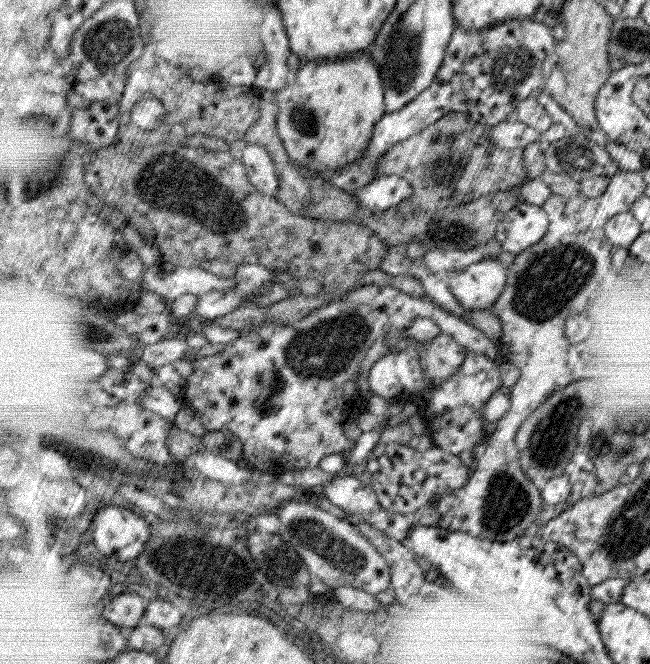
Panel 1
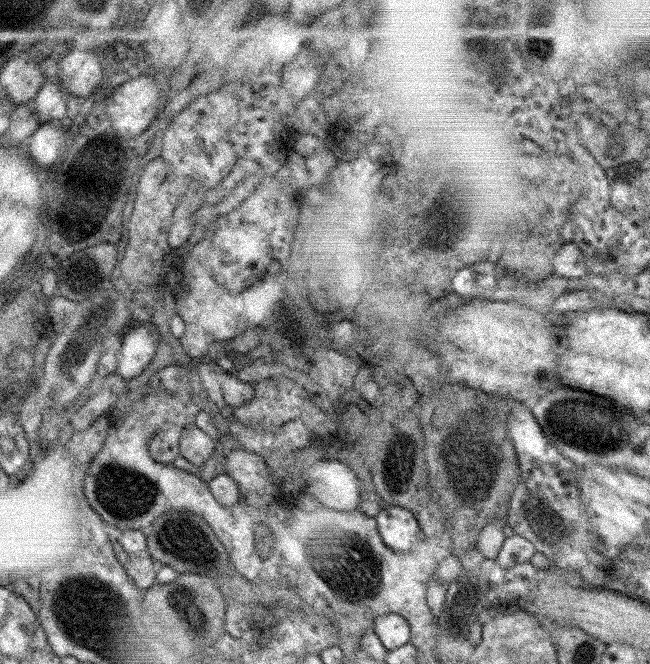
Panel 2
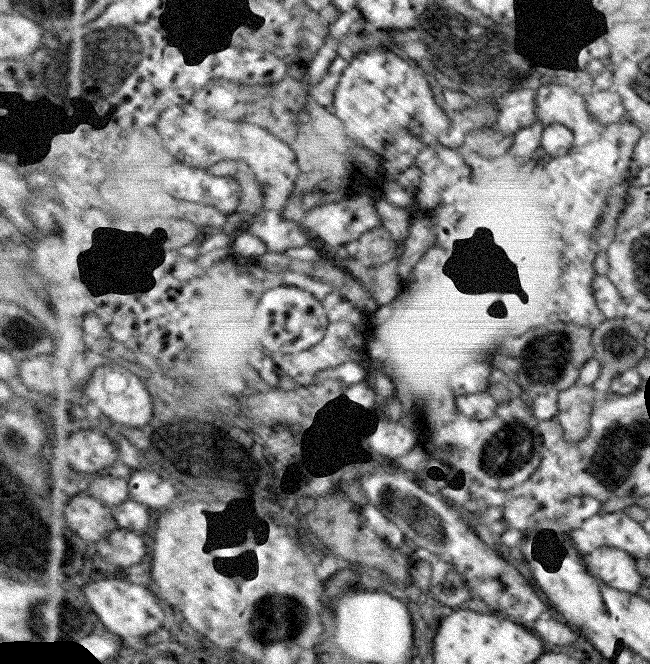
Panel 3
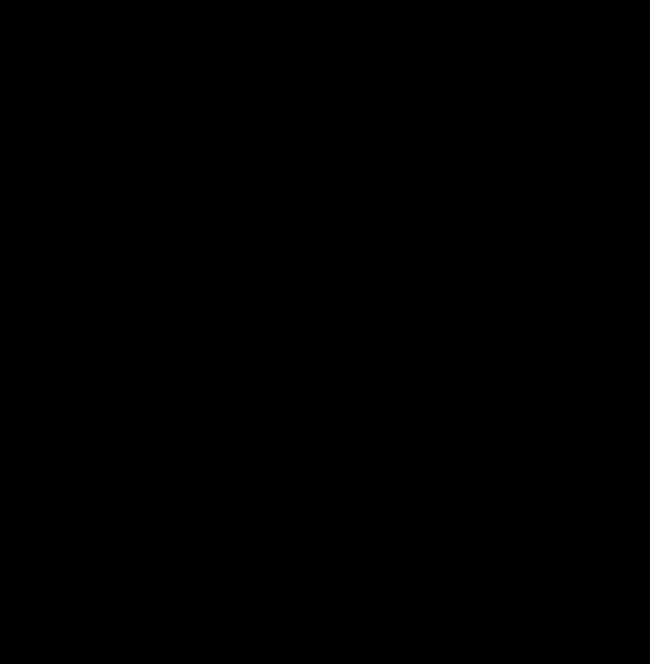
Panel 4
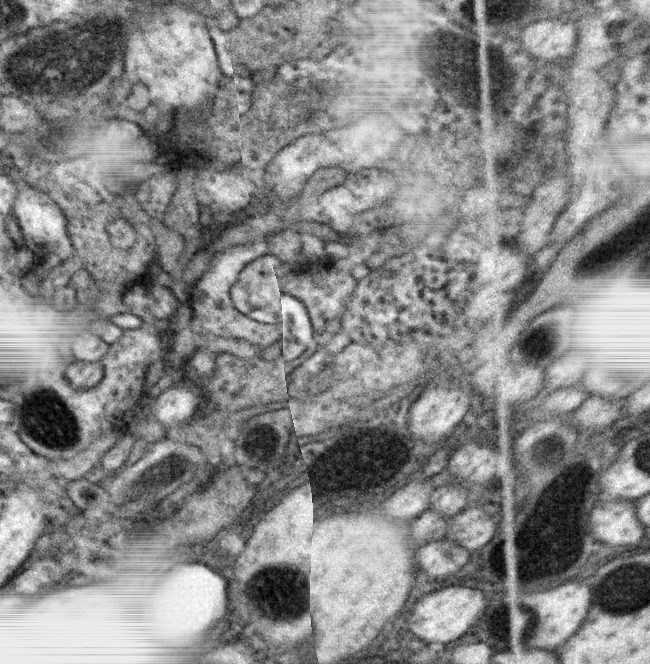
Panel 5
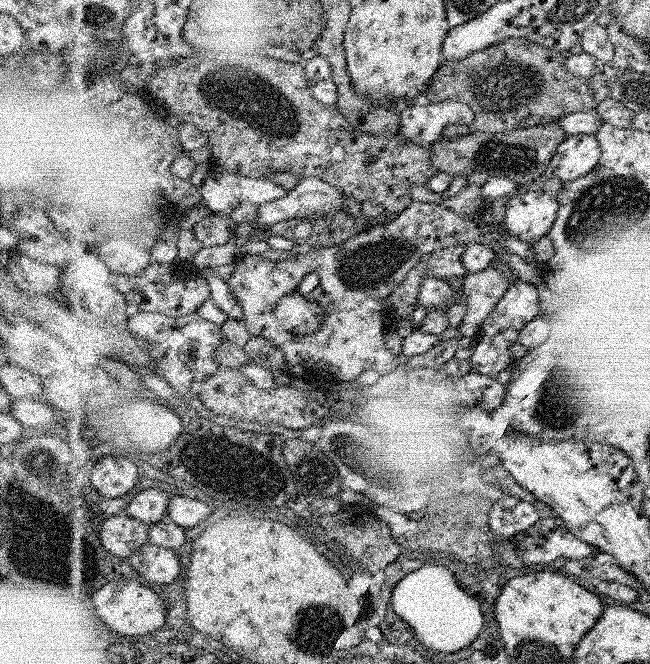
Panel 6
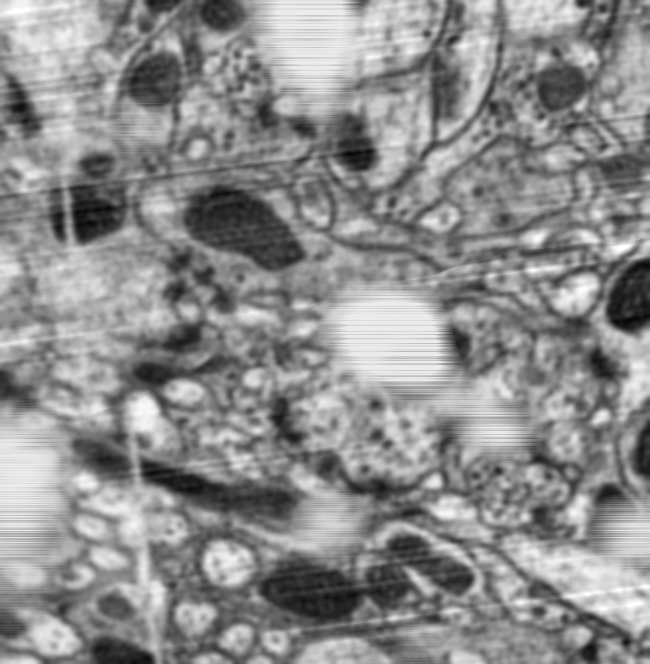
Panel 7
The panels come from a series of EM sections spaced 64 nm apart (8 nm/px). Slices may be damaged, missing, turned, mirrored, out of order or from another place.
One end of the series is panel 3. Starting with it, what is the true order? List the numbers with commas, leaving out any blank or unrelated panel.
3, 5, 2, 6, 1, 7

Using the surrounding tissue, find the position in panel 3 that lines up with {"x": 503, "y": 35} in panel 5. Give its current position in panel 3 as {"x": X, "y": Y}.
{"x": 56, "y": 28}

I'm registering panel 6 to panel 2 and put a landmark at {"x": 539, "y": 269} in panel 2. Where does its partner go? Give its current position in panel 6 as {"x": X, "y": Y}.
{"x": 314, "y": 16}

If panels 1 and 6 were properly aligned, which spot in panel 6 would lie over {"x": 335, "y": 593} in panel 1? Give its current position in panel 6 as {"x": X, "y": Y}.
{"x": 365, "y": 507}

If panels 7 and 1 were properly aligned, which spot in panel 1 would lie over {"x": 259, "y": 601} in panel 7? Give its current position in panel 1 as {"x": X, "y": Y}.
{"x": 152, "y": 577}

